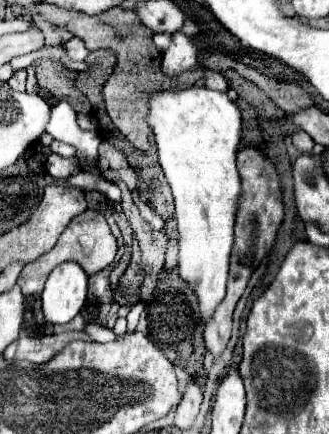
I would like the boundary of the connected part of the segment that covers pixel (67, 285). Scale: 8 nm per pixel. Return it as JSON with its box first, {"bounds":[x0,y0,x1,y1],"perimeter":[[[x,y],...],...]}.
{"bounds":[41,263,87,325],"perimeter":[[[61,263],[49,275],[41,293],[43,315],[53,325],[69,323],[87,297],[87,275],[77,263]]]}

